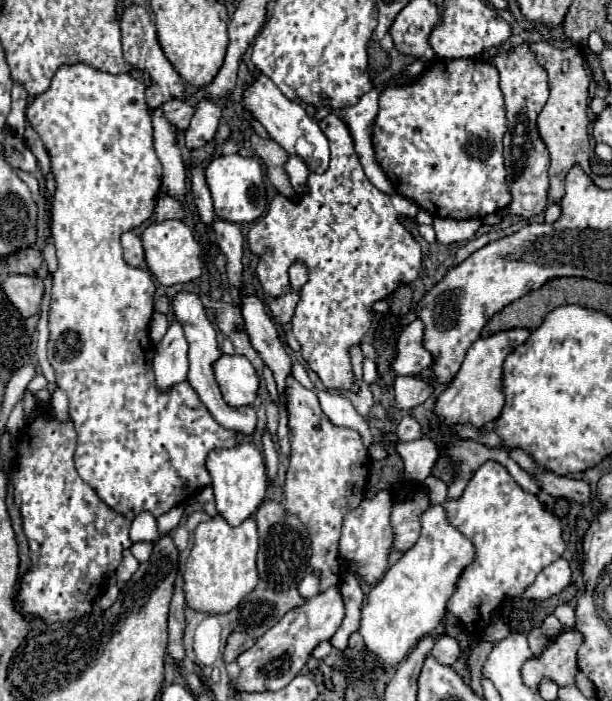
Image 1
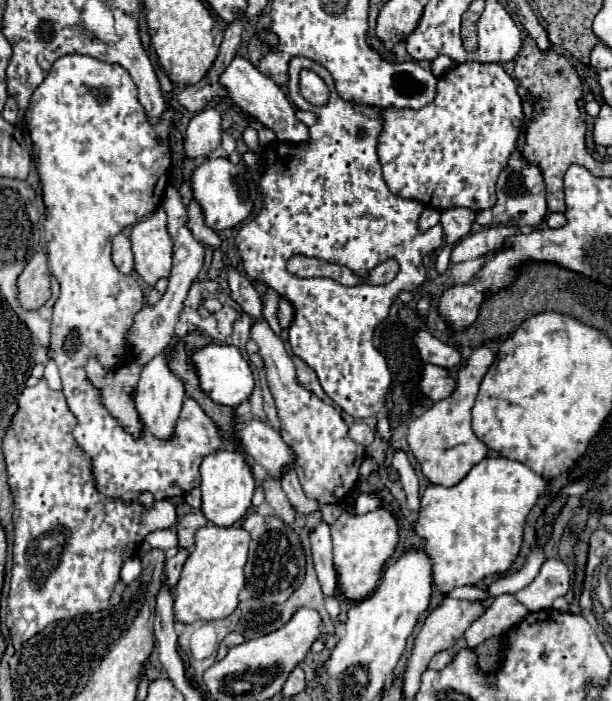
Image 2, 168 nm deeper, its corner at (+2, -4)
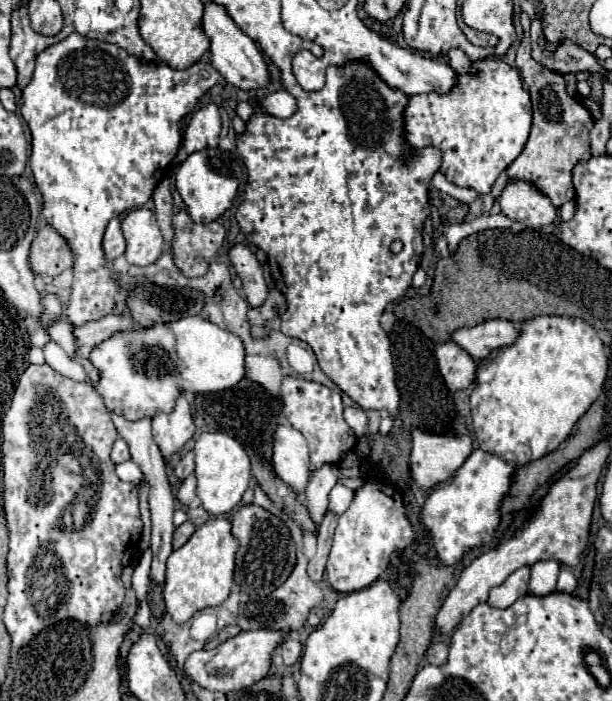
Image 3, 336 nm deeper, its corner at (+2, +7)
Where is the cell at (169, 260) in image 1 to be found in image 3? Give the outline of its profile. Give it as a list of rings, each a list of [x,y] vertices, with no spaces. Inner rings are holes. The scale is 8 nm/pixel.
[[[139,207],[127,213],[127,217],[121,223],[123,235],[127,239],[127,251],[125,259],[131,265],[151,265],[155,263],[163,253],[163,235],[159,231],[155,213]]]

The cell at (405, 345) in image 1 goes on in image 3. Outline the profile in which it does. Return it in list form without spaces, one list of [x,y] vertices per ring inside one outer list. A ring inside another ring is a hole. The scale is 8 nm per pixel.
[[[483,321],[475,327],[463,327],[457,329],[451,335],[451,341],[459,345],[465,353],[469,353],[473,359],[481,361],[485,359],[493,349],[501,345],[511,345],[517,337],[517,325],[511,321]]]

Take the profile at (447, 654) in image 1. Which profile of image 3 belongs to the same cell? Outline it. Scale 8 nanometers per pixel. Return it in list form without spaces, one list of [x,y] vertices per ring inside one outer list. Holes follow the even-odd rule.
[[[433,641],[427,649],[427,661],[431,665],[443,665],[447,661],[447,645],[443,641]]]

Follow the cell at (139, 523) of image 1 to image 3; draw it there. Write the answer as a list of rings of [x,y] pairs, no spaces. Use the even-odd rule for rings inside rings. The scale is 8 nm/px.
[[[125,461],[117,467],[117,475],[121,481],[127,481],[127,483],[133,483],[133,485],[139,485],[143,481],[143,473],[139,469],[137,463],[133,461]]]

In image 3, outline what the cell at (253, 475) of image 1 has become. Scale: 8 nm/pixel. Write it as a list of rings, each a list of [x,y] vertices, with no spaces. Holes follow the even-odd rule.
[[[203,433],[195,443],[195,475],[197,475],[197,497],[201,507],[211,515],[231,513],[239,505],[249,479],[249,457],[245,449],[225,433]]]

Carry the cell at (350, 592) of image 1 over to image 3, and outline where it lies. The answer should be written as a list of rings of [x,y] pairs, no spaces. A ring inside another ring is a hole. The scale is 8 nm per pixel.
[[[323,465],[317,469],[317,473],[311,475],[307,487],[305,487],[305,501],[309,509],[309,517],[313,519],[315,527],[319,529],[327,511],[327,499],[331,489],[337,485],[339,469],[335,465]]]

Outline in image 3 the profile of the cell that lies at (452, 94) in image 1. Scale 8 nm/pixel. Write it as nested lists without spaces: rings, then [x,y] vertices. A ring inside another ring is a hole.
[[[485,57],[471,63],[471,73],[457,73],[453,87],[447,93],[429,93],[429,95],[413,95],[403,111],[403,137],[407,147],[415,153],[425,147],[437,147],[441,151],[441,173],[447,181],[475,189],[485,195],[491,191],[495,179],[507,169],[523,151],[529,129],[531,129],[531,99],[529,91],[523,87],[521,75],[517,69],[509,67],[499,57]]]

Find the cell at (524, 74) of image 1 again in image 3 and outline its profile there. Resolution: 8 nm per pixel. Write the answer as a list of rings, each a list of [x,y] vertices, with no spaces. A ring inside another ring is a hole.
[[[509,181],[499,197],[501,211],[513,219],[513,221],[523,221],[529,227],[541,227],[549,225],[557,219],[557,209],[545,197],[533,183],[529,181]]]

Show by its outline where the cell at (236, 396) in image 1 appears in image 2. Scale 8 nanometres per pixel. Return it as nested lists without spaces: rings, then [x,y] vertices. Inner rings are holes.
[[[211,342],[211,344],[203,346],[203,348],[197,348],[193,352],[193,356],[191,356],[191,362],[193,362],[193,368],[195,368],[197,376],[199,376],[199,388],[217,404],[235,408],[241,402],[245,402],[249,398],[249,394],[253,392],[251,366],[235,346]]]

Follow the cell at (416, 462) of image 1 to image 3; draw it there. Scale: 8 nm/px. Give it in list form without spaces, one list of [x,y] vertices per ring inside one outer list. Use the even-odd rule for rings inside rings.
[[[347,407],[345,409],[345,421],[355,431],[357,437],[367,435],[367,431],[369,431],[369,417],[365,415],[365,411],[361,407]]]

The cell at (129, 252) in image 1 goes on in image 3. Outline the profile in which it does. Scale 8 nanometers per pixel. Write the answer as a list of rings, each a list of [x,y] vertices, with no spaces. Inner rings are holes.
[[[115,217],[109,221],[107,225],[107,231],[105,231],[105,237],[103,237],[103,249],[105,249],[105,257],[109,261],[121,257],[127,249],[127,241],[123,237],[123,231],[121,231],[121,221]]]

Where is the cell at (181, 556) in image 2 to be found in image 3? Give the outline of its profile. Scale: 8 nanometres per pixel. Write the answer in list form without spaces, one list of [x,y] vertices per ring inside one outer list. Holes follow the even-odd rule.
[[[191,521],[183,523],[181,527],[177,527],[177,529],[175,529],[175,535],[173,535],[173,549],[183,547],[183,545],[189,541],[189,537],[193,535],[193,531],[195,531],[195,525],[193,525]]]

